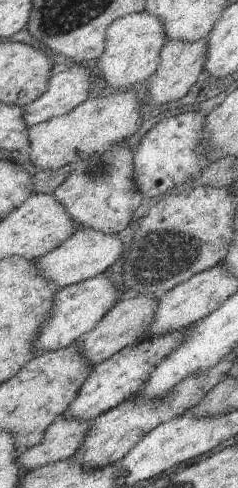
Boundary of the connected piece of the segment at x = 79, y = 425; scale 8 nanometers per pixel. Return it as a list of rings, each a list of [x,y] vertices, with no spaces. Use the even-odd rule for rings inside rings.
[[[61,415],[49,425],[39,444],[20,451],[17,463],[28,472],[72,457],[93,428],[93,422],[95,419],[78,420]]]

